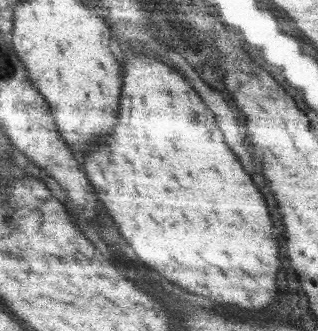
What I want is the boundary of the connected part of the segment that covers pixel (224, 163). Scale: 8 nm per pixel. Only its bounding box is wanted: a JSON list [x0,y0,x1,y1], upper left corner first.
[83,52,279,312]

